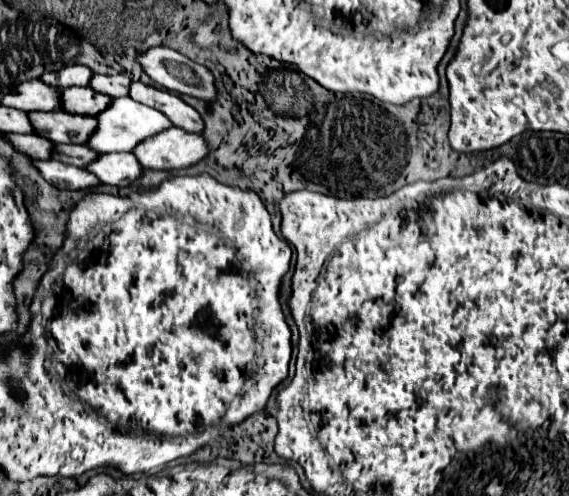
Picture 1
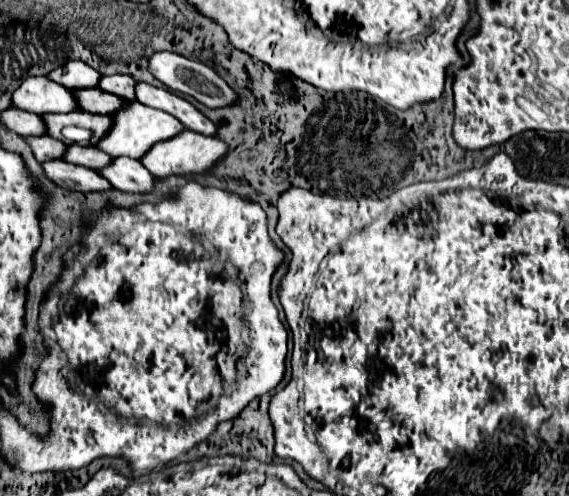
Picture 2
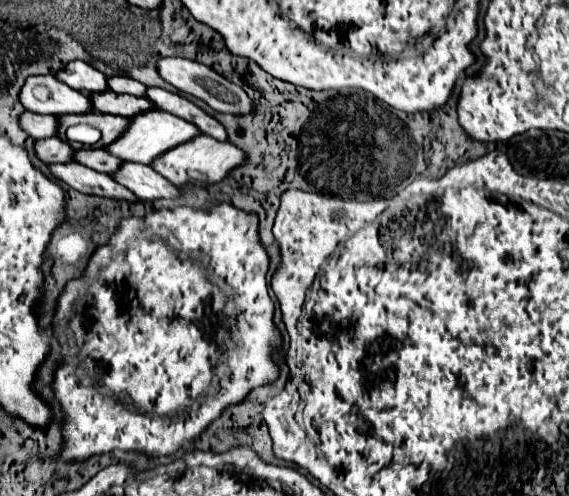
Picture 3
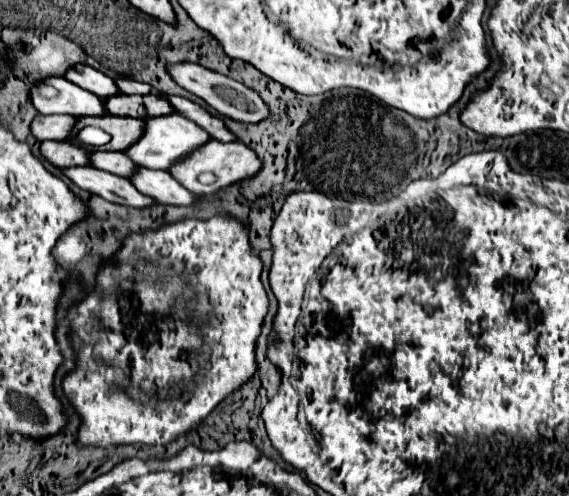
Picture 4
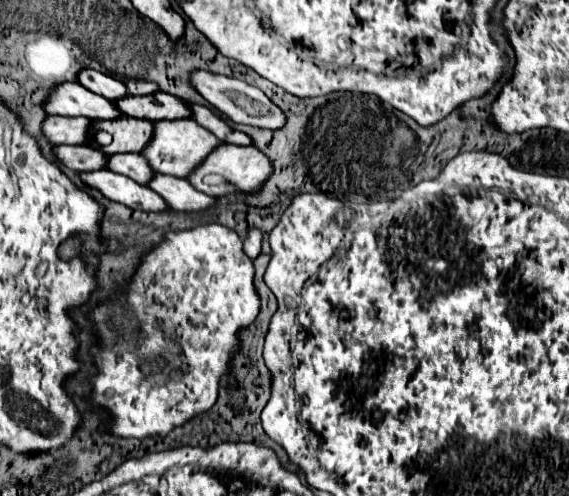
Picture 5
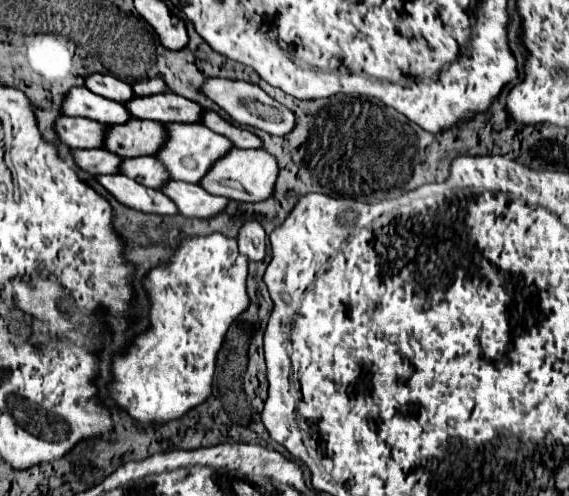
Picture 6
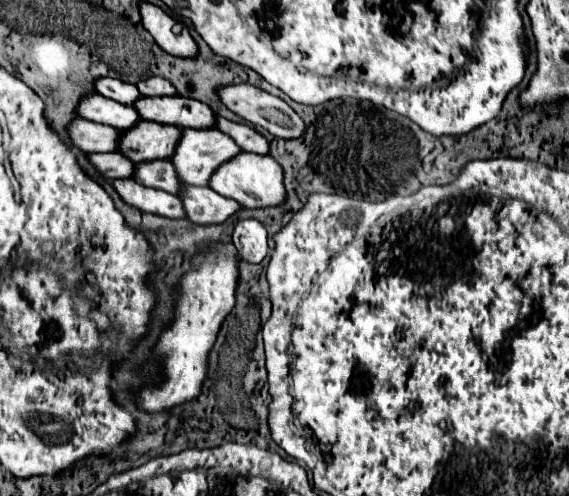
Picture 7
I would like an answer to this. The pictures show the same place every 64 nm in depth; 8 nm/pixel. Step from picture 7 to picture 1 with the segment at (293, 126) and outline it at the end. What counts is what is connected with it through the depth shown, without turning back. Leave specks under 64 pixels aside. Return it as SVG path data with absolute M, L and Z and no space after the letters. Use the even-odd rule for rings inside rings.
M158 46L140 54L140 64L144 72L160 86L170 92L188 94L204 102L218 98L218 88L214 76L206 66L192 62L176 50Z

